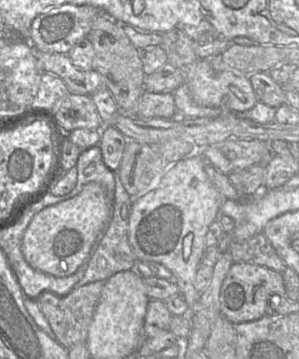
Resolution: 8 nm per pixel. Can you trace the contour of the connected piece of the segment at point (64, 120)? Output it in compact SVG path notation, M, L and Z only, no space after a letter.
M70 93L52 107L58 122L68 134L78 128L102 129L103 123L90 95Z

